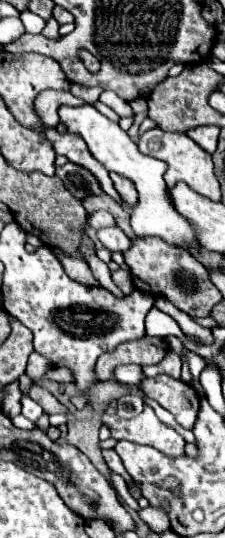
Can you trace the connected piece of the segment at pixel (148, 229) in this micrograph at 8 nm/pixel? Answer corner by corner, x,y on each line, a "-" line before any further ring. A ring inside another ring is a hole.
60,105
60,121
66,125
68,133
76,133
80,135
90,153
108,169
108,171
116,171
128,179
134,181
136,189
138,189
138,205
132,209
132,217
130,217
130,225
132,231
138,237
144,235
158,235
160,239
164,239
166,243
172,243
176,247
186,249
190,243
198,245
196,237
194,237
194,229
190,227
190,223
176,213
176,209
172,207
170,199
168,199
168,187
162,179
166,165
154,157
146,157
138,151
136,143
128,137
126,131
120,129
118,123
110,121
108,117
104,117
102,113
98,113
92,105
80,105
80,107
70,107
70,105

